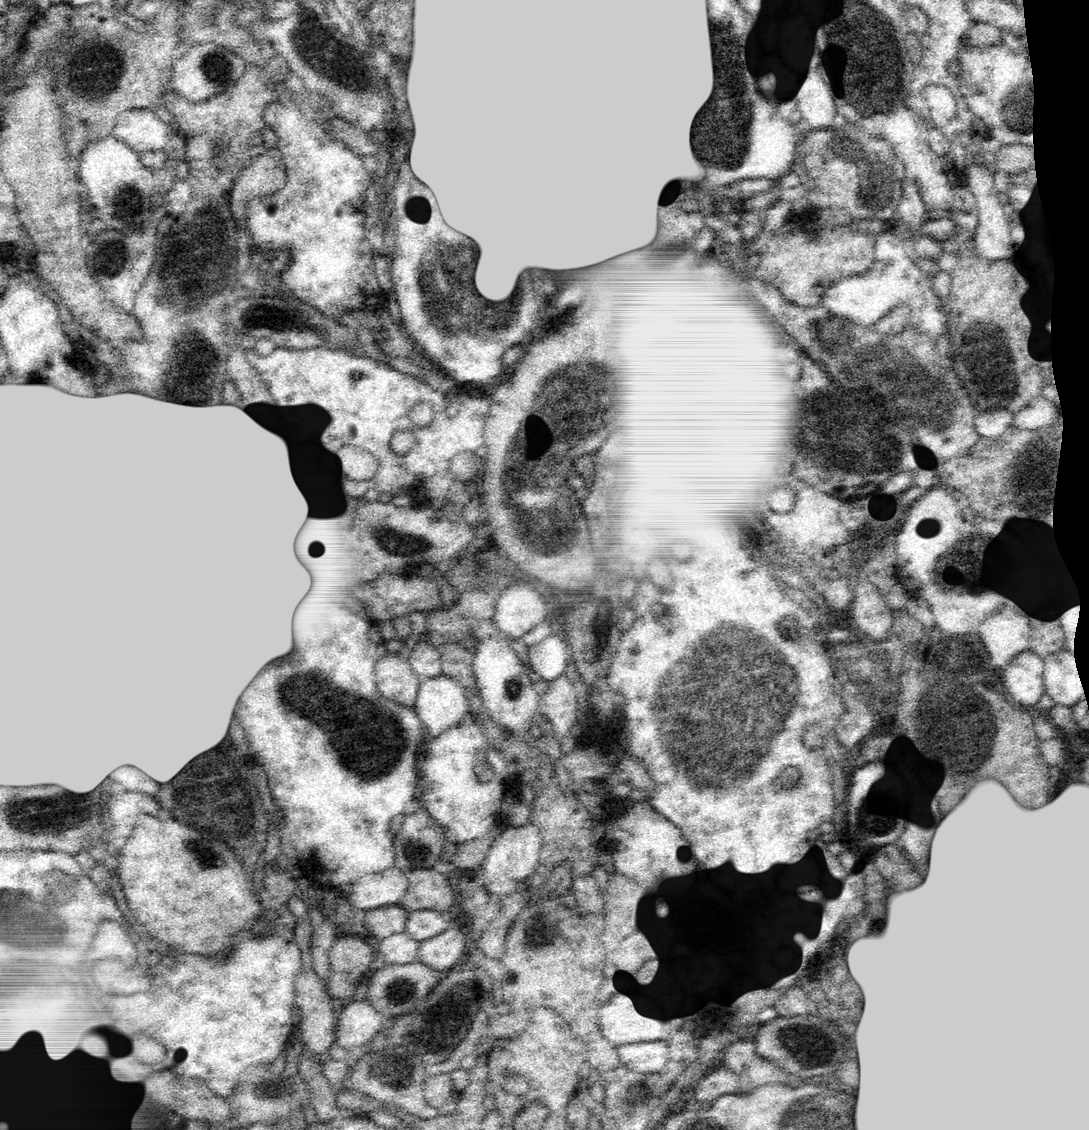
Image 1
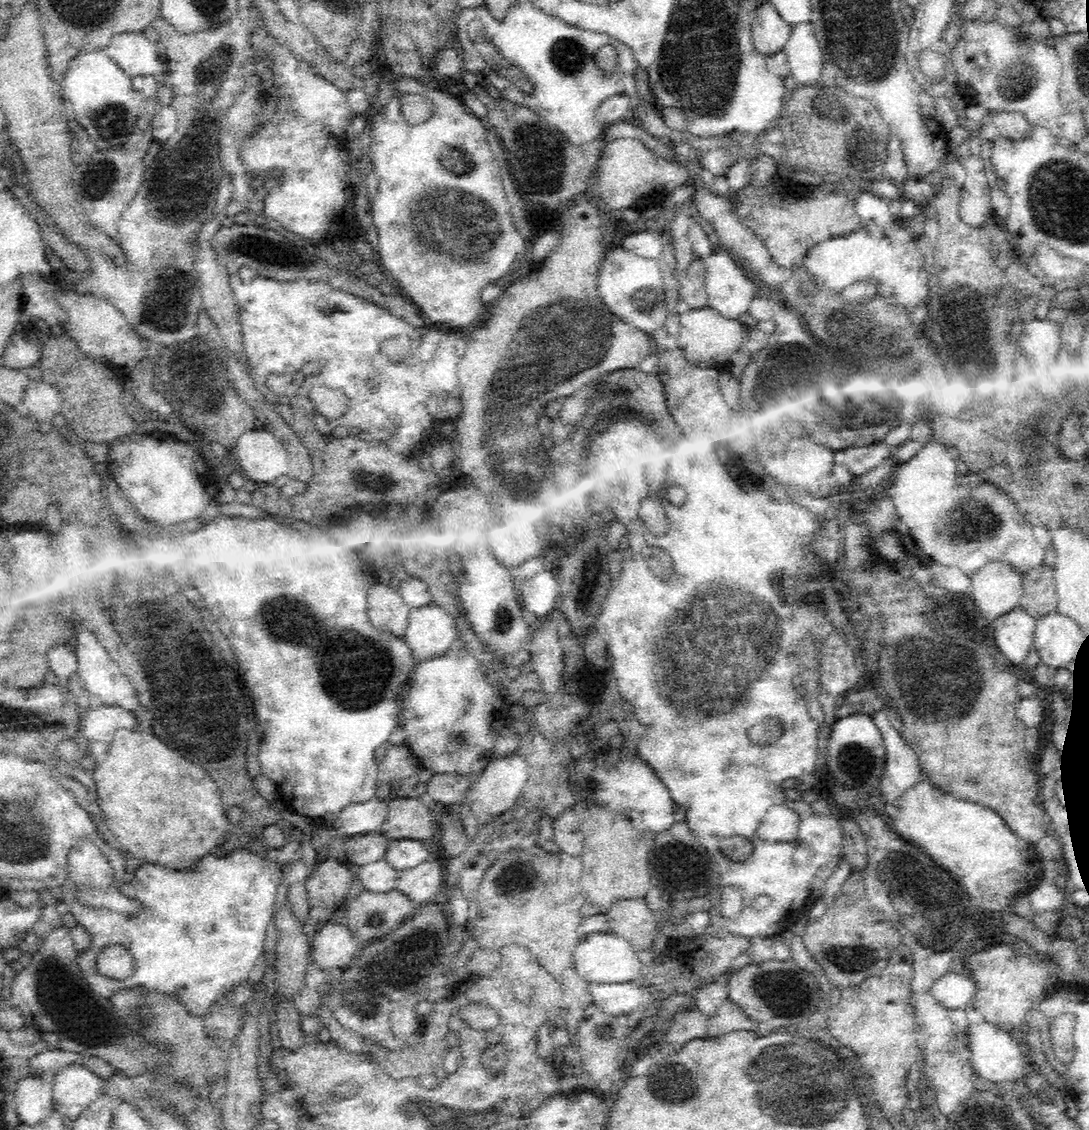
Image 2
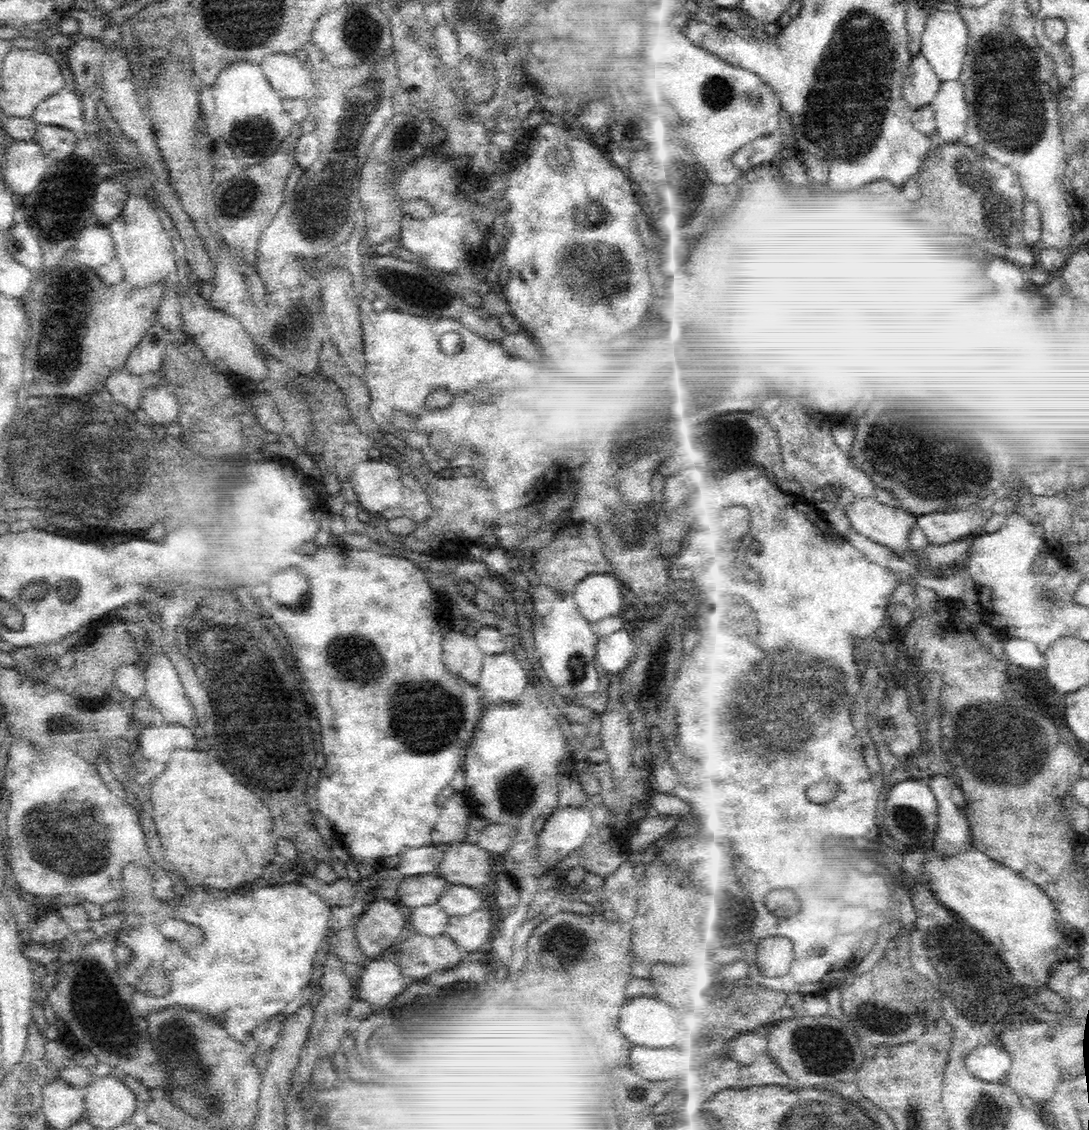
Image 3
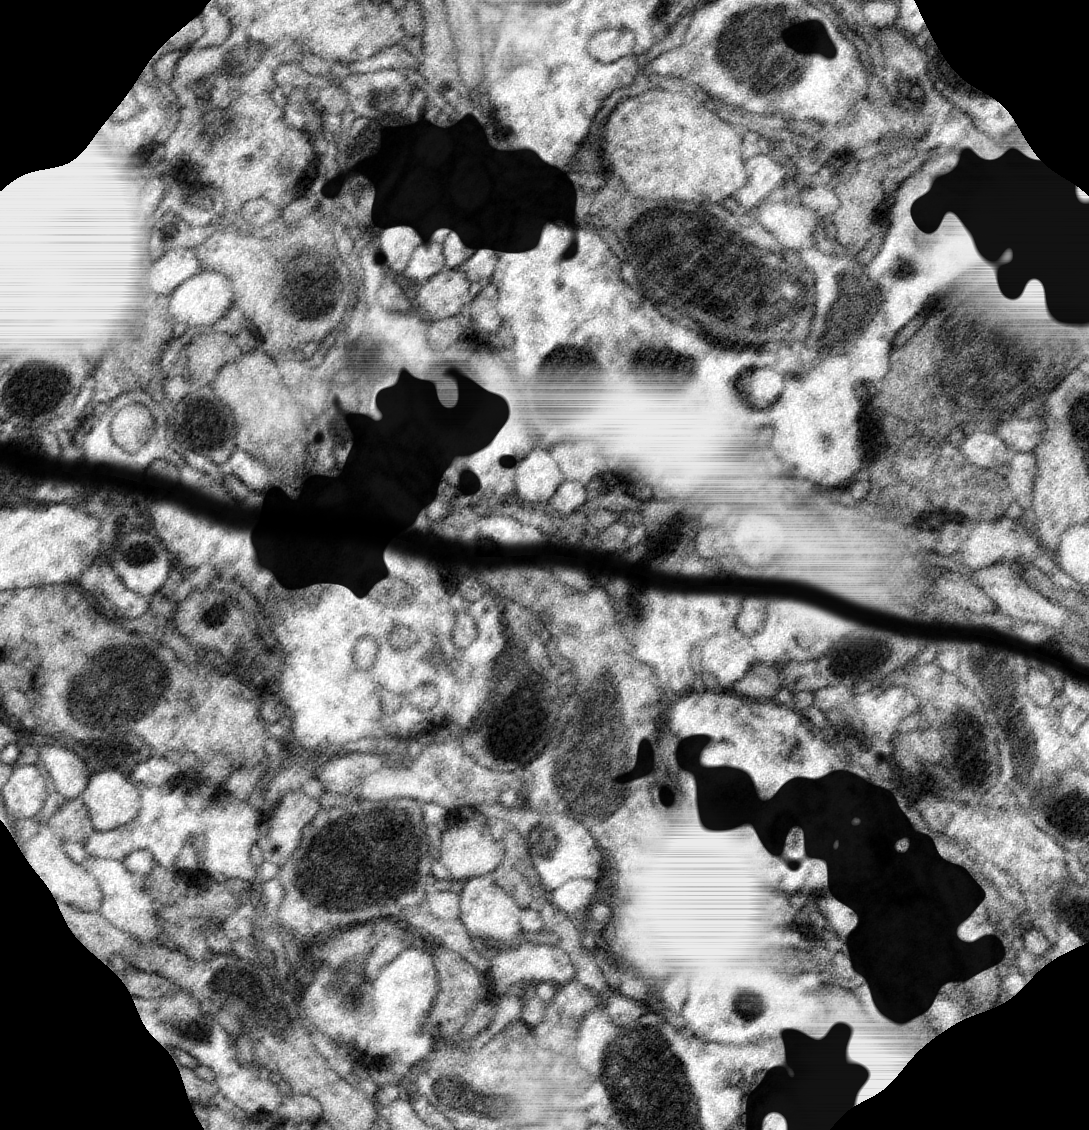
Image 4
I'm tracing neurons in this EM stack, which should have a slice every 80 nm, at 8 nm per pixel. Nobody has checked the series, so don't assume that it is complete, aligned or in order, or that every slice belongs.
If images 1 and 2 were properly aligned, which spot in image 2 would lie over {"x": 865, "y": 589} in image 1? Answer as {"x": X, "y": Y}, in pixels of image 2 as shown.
{"x": 857, "y": 541}

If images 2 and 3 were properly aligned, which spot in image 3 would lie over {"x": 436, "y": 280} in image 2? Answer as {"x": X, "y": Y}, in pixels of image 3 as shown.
{"x": 565, "y": 328}

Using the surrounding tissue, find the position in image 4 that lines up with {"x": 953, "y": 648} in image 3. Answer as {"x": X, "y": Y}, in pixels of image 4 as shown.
{"x": 209, "y": 726}

